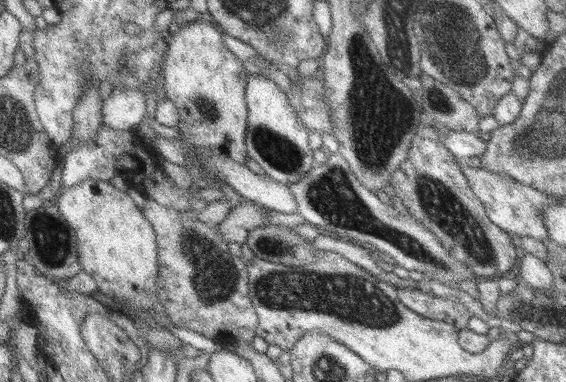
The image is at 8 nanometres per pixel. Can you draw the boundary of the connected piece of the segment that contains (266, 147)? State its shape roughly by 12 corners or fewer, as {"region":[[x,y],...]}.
{"region":[[246,79],[246,156],[286,186],[314,165],[284,92]]}

